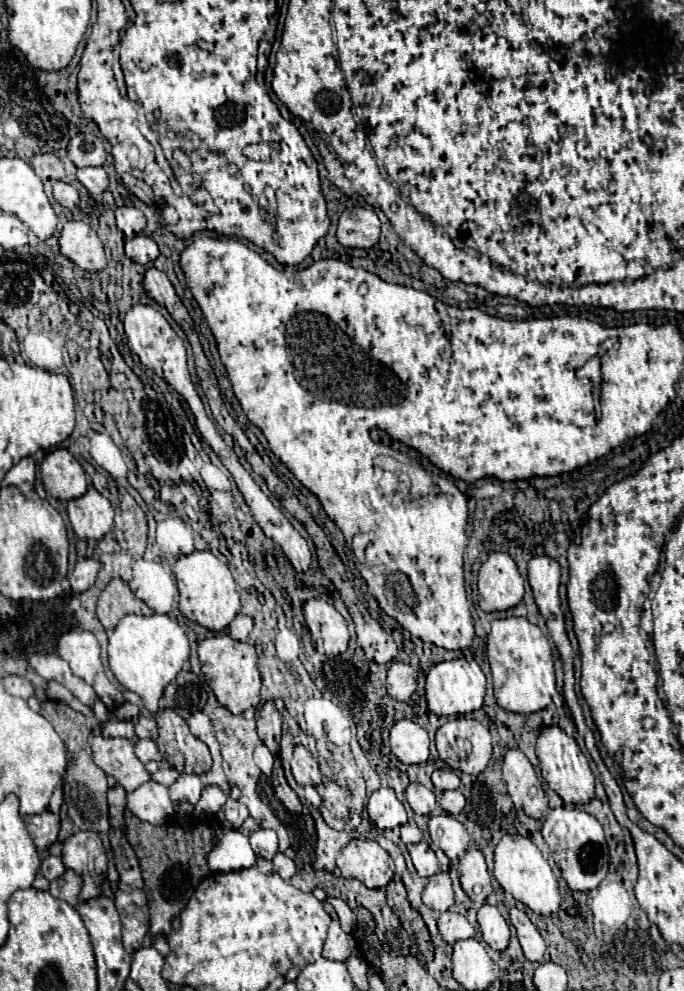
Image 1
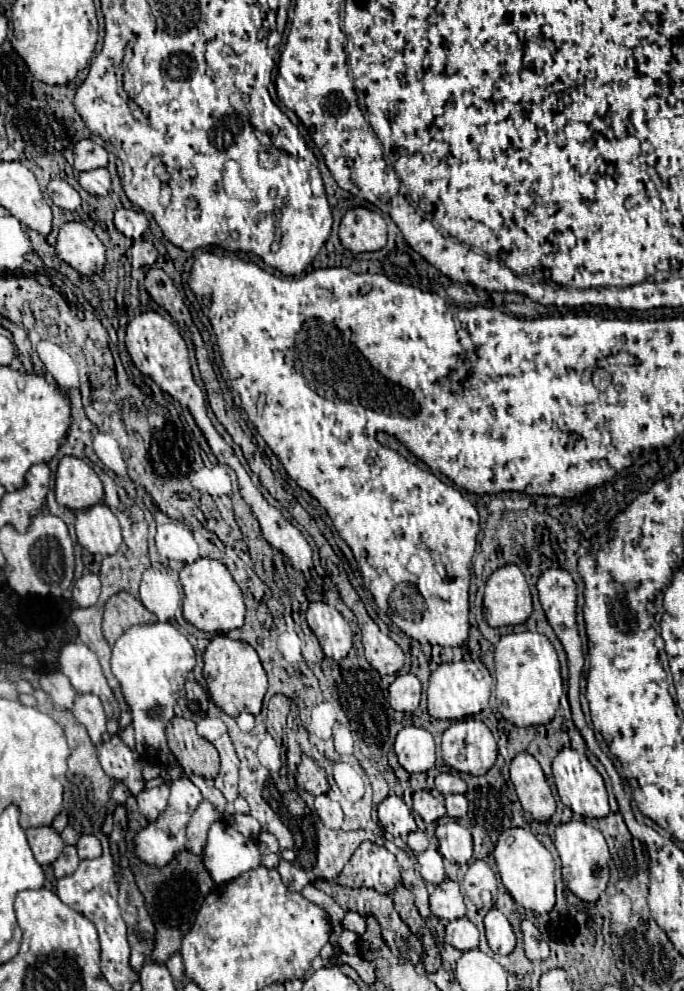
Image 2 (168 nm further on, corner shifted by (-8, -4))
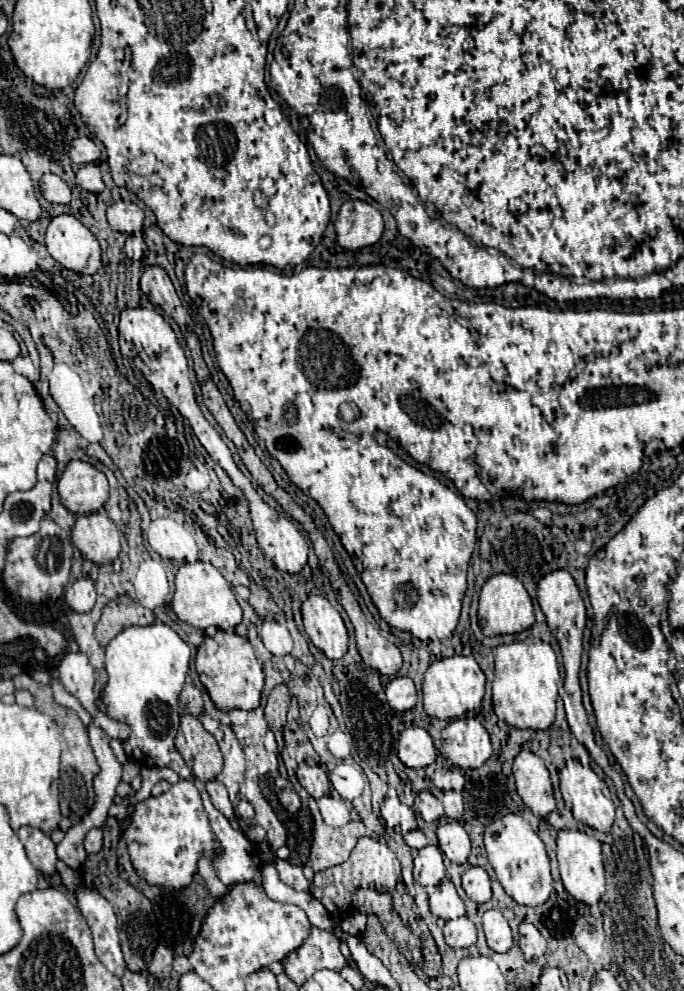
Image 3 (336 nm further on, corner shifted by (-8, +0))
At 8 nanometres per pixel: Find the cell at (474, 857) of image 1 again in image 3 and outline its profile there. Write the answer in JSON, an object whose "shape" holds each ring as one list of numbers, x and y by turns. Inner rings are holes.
{"shape":[[474,866,468,868,462,874,462,888,466,892,466,896,470,900,474,900,476,904,486,904,492,898,492,890,490,890,490,878,486,874,484,868]]}

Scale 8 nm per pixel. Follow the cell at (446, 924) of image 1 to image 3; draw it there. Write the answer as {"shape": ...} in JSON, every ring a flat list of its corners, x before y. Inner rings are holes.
{"shape":[[468,916,448,920,444,926,444,938,452,948,470,948,476,944,476,926,468,920]]}

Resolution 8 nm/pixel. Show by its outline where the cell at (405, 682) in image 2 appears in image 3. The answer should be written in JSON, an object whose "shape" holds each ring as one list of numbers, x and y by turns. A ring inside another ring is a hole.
{"shape":[[394,678,386,686,386,700,392,710,404,712,414,708,416,704,416,688,410,678]]}

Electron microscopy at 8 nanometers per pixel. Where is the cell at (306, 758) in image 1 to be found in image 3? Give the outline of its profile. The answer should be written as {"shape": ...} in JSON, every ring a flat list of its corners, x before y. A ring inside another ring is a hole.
{"shape":[[306,762,298,766,298,782,308,790,308,794,312,798,322,798,322,796,328,796,330,794,330,780,328,780,328,774,322,766,308,766]]}

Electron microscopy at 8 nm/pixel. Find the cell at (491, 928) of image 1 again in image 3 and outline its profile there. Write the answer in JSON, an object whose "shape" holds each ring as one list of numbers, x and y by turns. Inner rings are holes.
{"shape":[[486,910,482,916,486,942,494,952,506,952,512,946,512,932,500,910]]}

